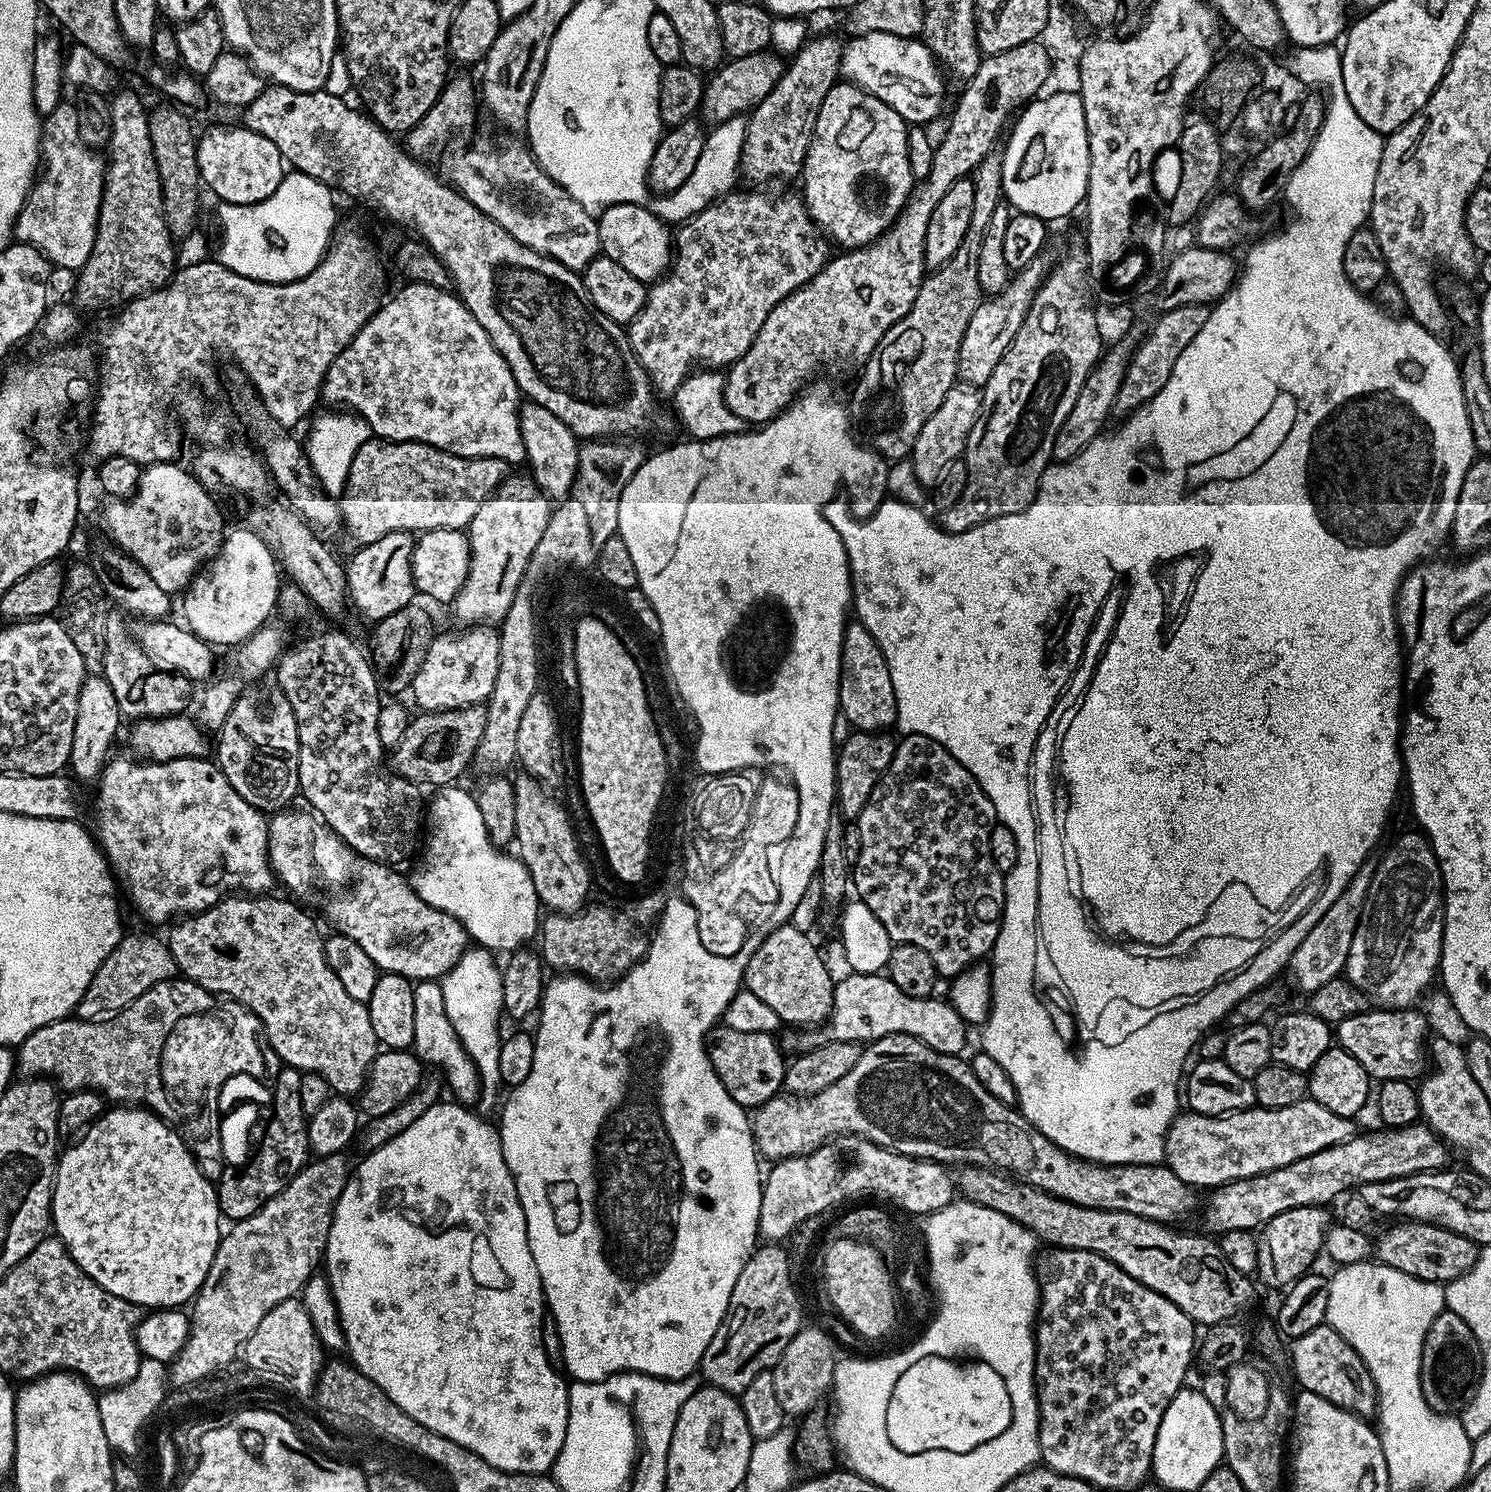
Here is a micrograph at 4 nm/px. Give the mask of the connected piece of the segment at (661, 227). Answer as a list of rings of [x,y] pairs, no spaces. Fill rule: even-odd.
[[[611,204],[598,216],[601,253],[625,267],[645,284],[660,278],[672,257],[672,236],[669,227],[644,204]]]

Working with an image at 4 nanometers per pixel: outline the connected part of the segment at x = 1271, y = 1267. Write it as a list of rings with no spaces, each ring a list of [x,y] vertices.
[[[1302,1206],[1294,1210],[1286,1210],[1270,1222],[1266,1222],[1264,1227],[1258,1232],[1258,1266],[1255,1275],[1260,1276],[1260,1280],[1268,1288],[1287,1289],[1296,1283],[1301,1276],[1309,1271],[1308,1268],[1316,1260],[1316,1255],[1321,1255],[1324,1247],[1324,1233],[1330,1227],[1327,1207],[1321,1206],[1311,1208]]]

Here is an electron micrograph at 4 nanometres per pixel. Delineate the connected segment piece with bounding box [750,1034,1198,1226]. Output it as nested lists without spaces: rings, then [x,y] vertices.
[[[890,1034],[889,1036],[883,1036],[877,1040],[873,1040],[861,1051],[854,1070],[850,1070],[850,1074],[842,1074],[842,1078],[838,1078],[838,1082],[834,1082],[834,1086],[826,1086],[826,1090],[822,1090],[813,1096],[799,1097],[791,1094],[777,1094],[774,1098],[770,1098],[765,1104],[761,1104],[759,1108],[755,1109],[751,1113],[750,1119],[752,1122],[752,1137],[756,1140],[757,1153],[768,1162],[789,1160],[795,1156],[807,1156],[817,1146],[826,1140],[832,1139],[834,1136],[861,1136],[891,1152],[897,1152],[903,1156],[913,1156],[915,1160],[931,1160],[945,1166],[963,1166],[965,1164],[976,1164],[979,1168],[991,1166],[995,1171],[1001,1174],[1007,1174],[1014,1180],[1019,1180],[1021,1184],[1028,1184],[1032,1188],[1040,1188],[1043,1192],[1049,1192],[1051,1196],[1056,1196],[1060,1200],[1069,1200],[1072,1204],[1080,1204],[1083,1208],[1122,1210],[1126,1214],[1138,1214],[1147,1220],[1157,1220],[1160,1224],[1169,1226],[1179,1225],[1176,1223],[1179,1220],[1186,1219],[1196,1208],[1197,1189],[1193,1188],[1191,1184],[1182,1182],[1178,1178],[1178,1174],[1174,1174],[1174,1170],[1168,1168],[1167,1163],[1118,1164],[1115,1166],[1110,1164],[1093,1164],[1091,1160],[1073,1158],[1068,1153],[1060,1151],[1059,1146],[1052,1144],[1015,1107],[998,1102],[998,1098],[994,1098],[994,1094],[990,1094],[986,1090],[986,1086],[982,1086],[982,1082],[978,1082],[978,1078],[974,1078],[972,1065],[967,1059],[964,1060],[960,1056],[942,1054],[938,1050],[934,1050],[930,1046],[923,1044],[919,1036]]]

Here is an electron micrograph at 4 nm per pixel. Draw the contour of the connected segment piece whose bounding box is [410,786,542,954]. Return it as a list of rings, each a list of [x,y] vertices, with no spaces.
[[[460,786],[441,787],[435,793],[437,796],[427,805],[426,835],[422,840],[422,844],[425,844],[424,853],[421,854],[420,861],[413,866],[412,872],[410,871],[410,883],[418,898],[422,898],[422,902],[450,914],[464,925],[469,937],[479,947],[487,948],[496,954],[511,954],[527,945],[531,936],[533,939],[537,935],[542,919],[542,905],[524,863],[515,855],[507,856],[504,853],[507,851],[492,843],[486,830],[486,822],[482,822],[482,810],[478,810],[475,795],[458,787]]]

